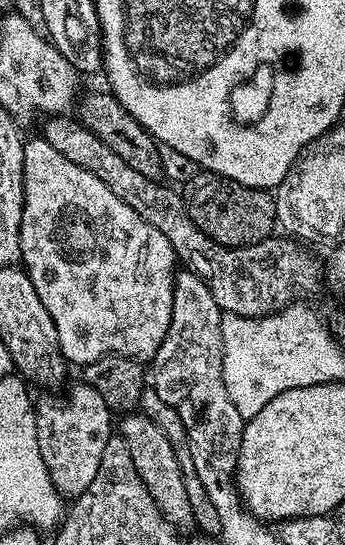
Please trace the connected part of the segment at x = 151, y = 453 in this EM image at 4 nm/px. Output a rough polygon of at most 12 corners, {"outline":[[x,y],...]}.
{"outline":[[125,413],[119,435],[159,513],[194,526],[183,469],[167,433]]}

